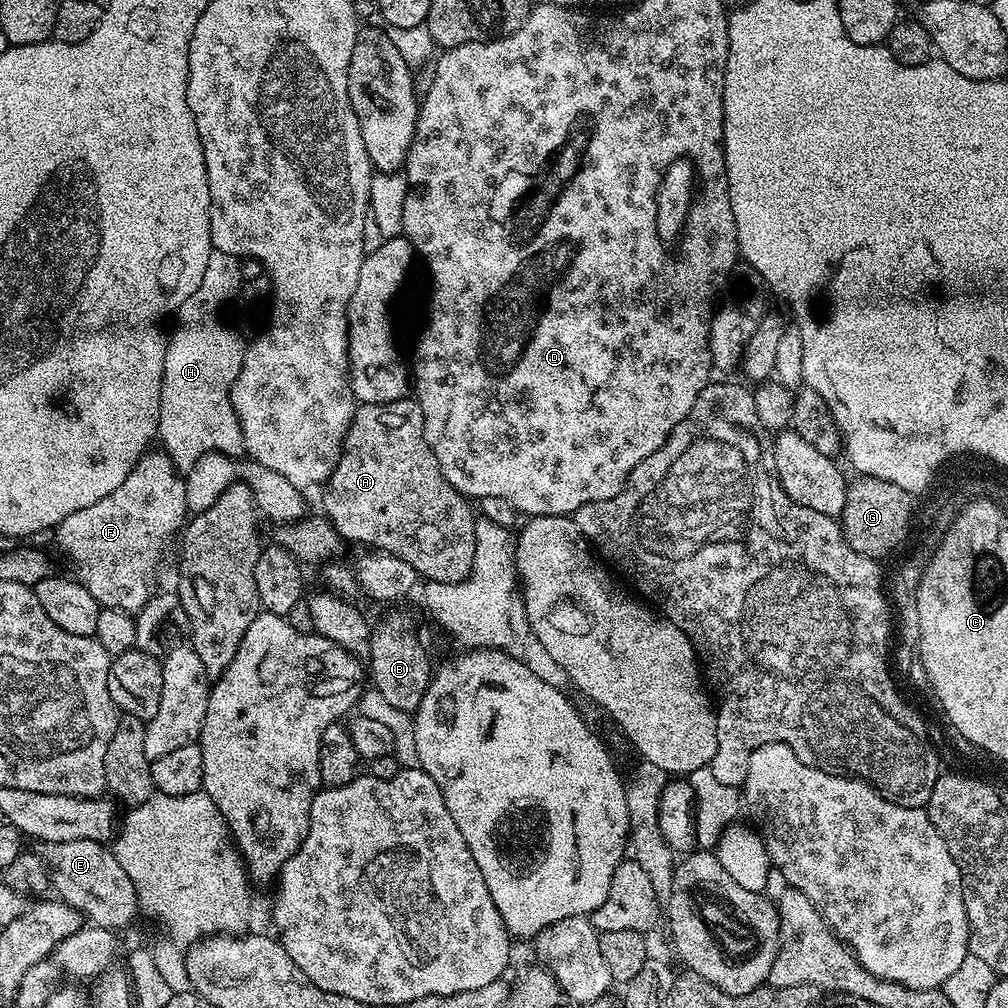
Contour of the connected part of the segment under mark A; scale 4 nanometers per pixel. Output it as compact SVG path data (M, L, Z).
M405 398L395 400L389 404L360 404L357 407L356 417L352 420L352 425L346 428L346 435L342 440L342 451L339 453L338 459L333 463L332 472L329 473L327 480L322 485L324 491L324 509L323 515L338 530L338 534L345 541L357 540L360 544L369 544L367 547L372 550L383 550L394 554L398 558L402 558L406 562L410 562L410 566L414 566L414 570L425 581L433 580L434 582L442 582L443 584L457 584L462 582L465 575L472 570L474 562L474 550L476 549L476 520L472 516L472 508L469 501L454 486L450 486L450 482L446 482L446 478L442 474L442 470L438 466L438 458L434 458L434 450L430 450L430 442L426 438L426 430L424 429L424 415L420 409L420 405L415 399Z

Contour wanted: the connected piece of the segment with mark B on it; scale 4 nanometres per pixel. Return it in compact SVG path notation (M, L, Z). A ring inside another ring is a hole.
M392 614L386 620L375 623L371 629L367 661L370 664L368 676L371 687L388 699L390 706L415 713L431 680L432 665L413 620Z

